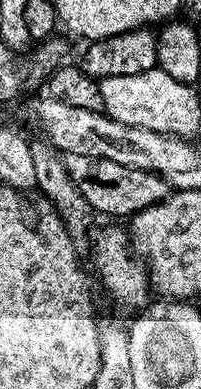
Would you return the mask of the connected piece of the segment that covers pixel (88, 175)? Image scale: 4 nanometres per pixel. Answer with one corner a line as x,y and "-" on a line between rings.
66,153
63,158
70,179
74,179
78,191
82,191
82,195
97,214
105,213
108,217
128,219
133,213
166,199
170,192
170,187
158,174
142,171
138,167
126,167
122,163
114,163
111,159
94,155

